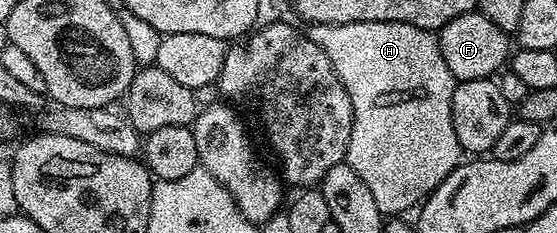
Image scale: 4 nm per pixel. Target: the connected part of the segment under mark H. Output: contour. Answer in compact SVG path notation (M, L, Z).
M357 22L356 24L313 24L308 30L310 38L324 51L340 84L348 92L348 100L352 100L352 130L346 149L346 165L368 184L372 197L376 199L376 208L384 216L402 216L407 212L409 206L417 207L419 203L430 197L430 193L447 178L460 164L464 151L460 143L456 140L456 128L452 128L452 92L456 85L452 72L448 72L448 64L444 64L444 56L438 47L438 39L431 31L421 30L412 24L400 24L399 22Z

